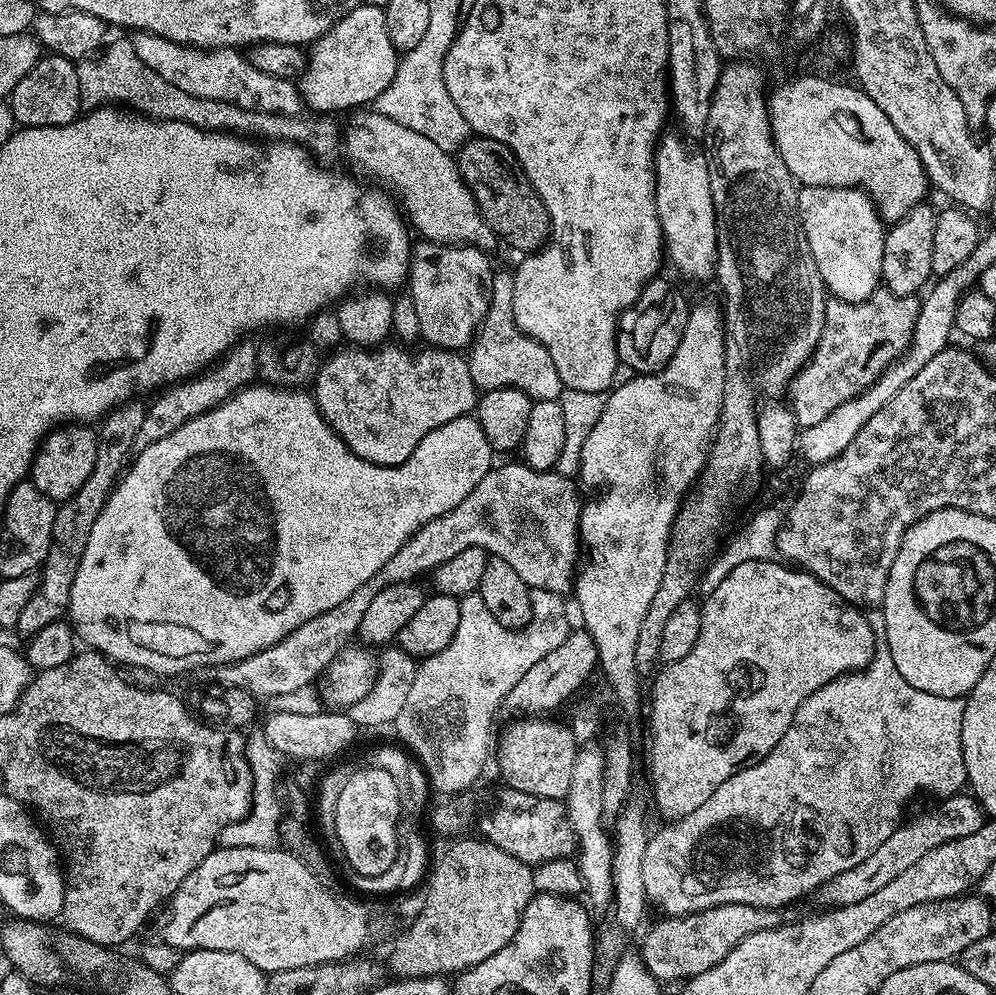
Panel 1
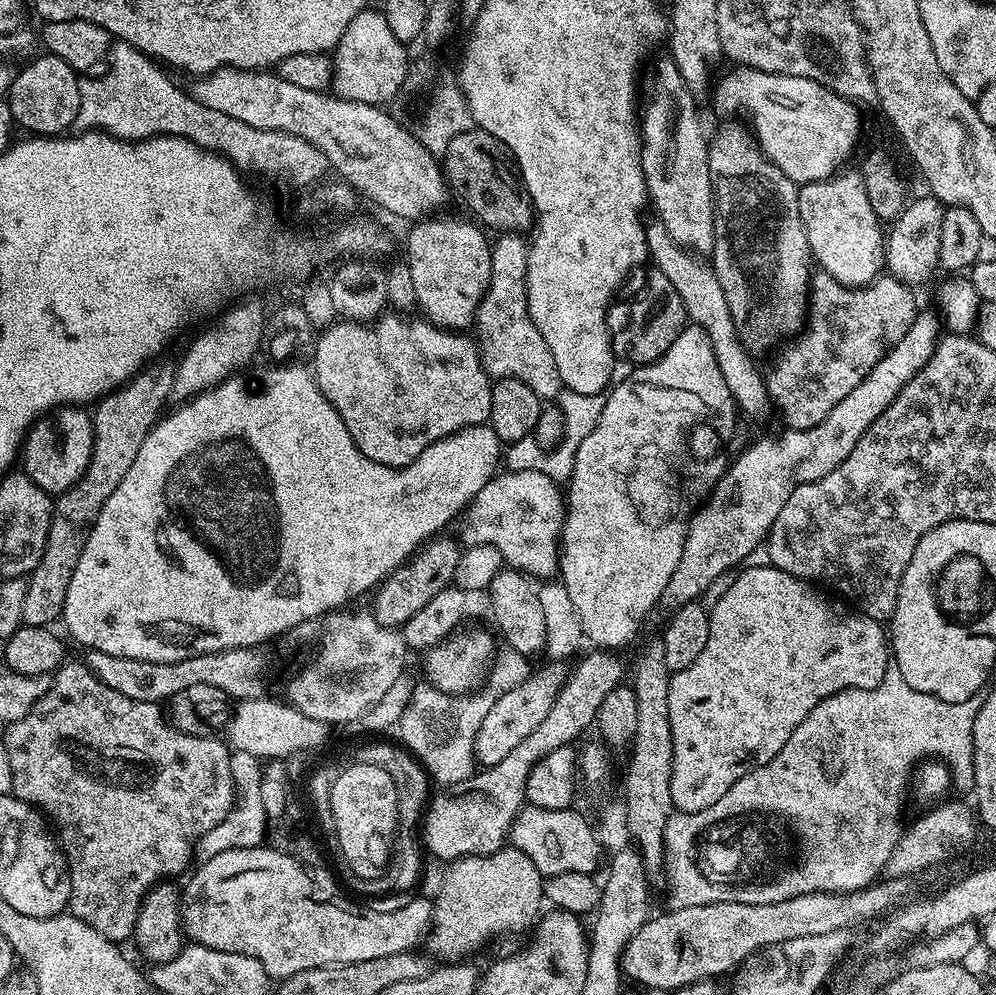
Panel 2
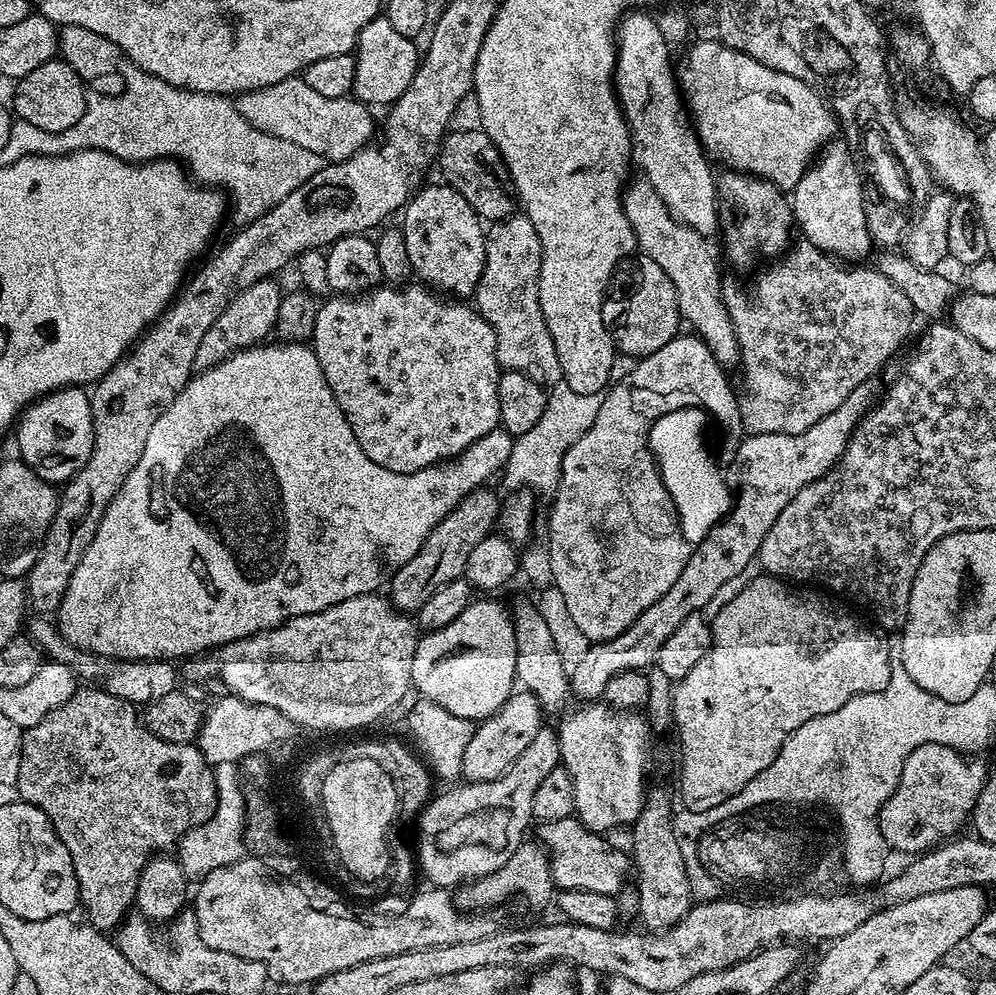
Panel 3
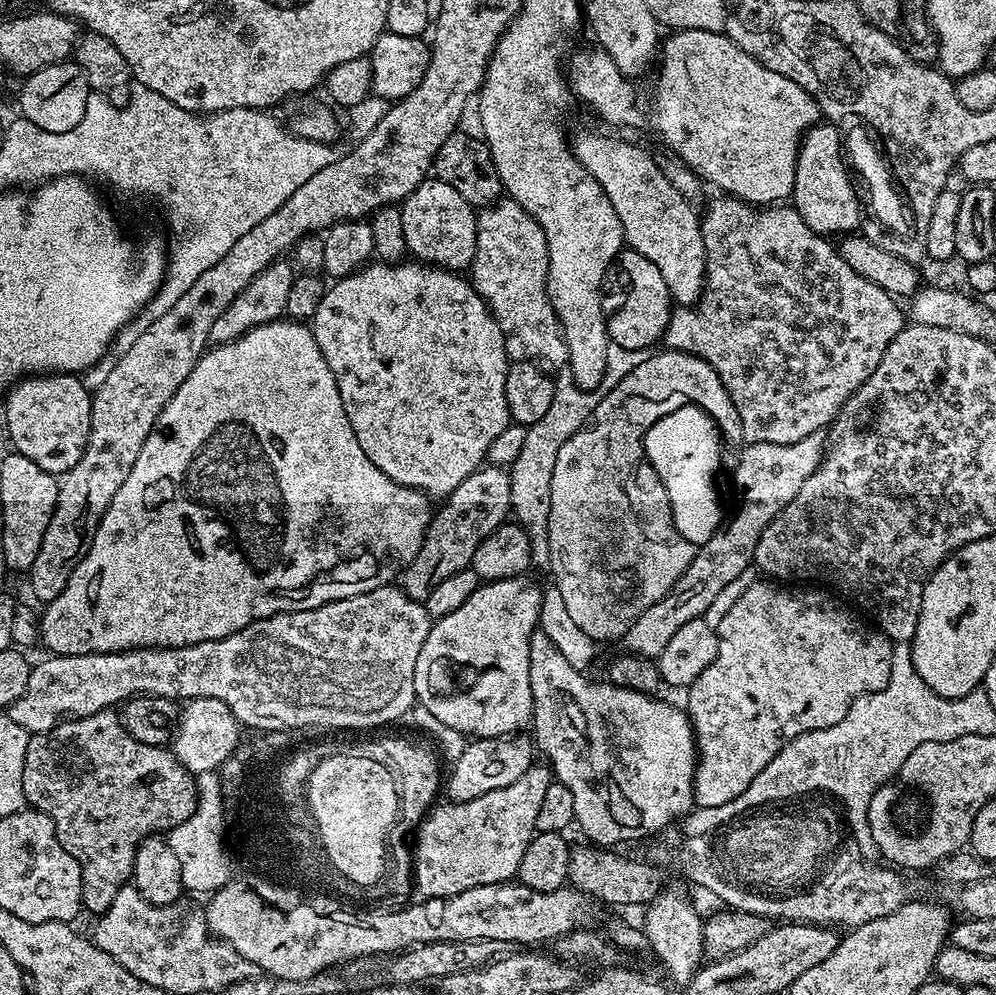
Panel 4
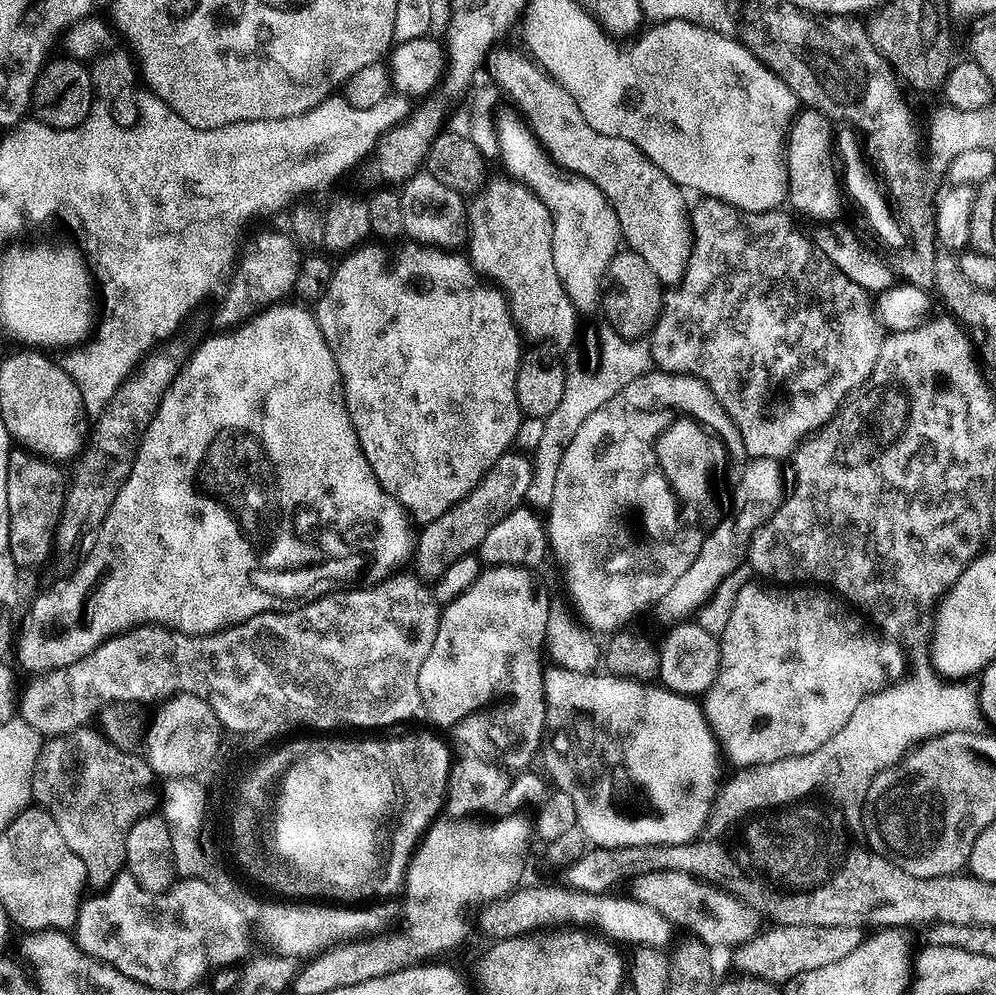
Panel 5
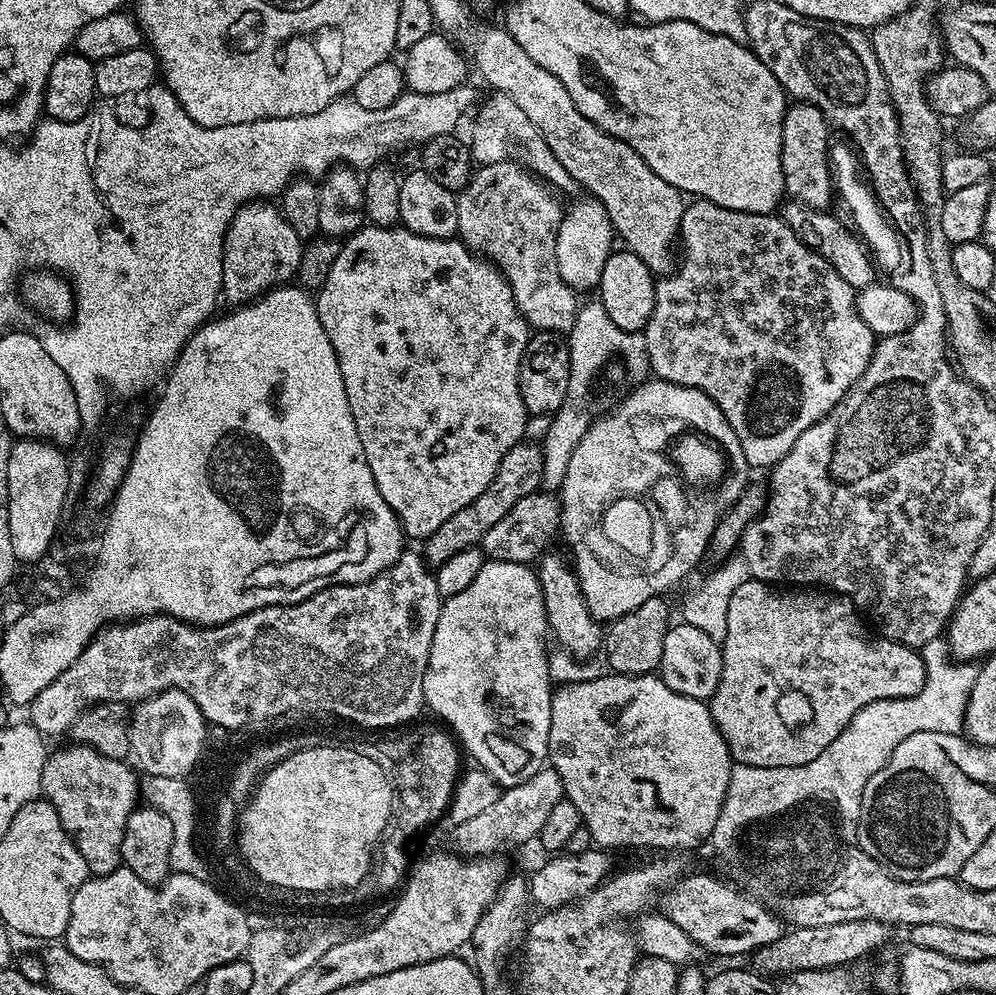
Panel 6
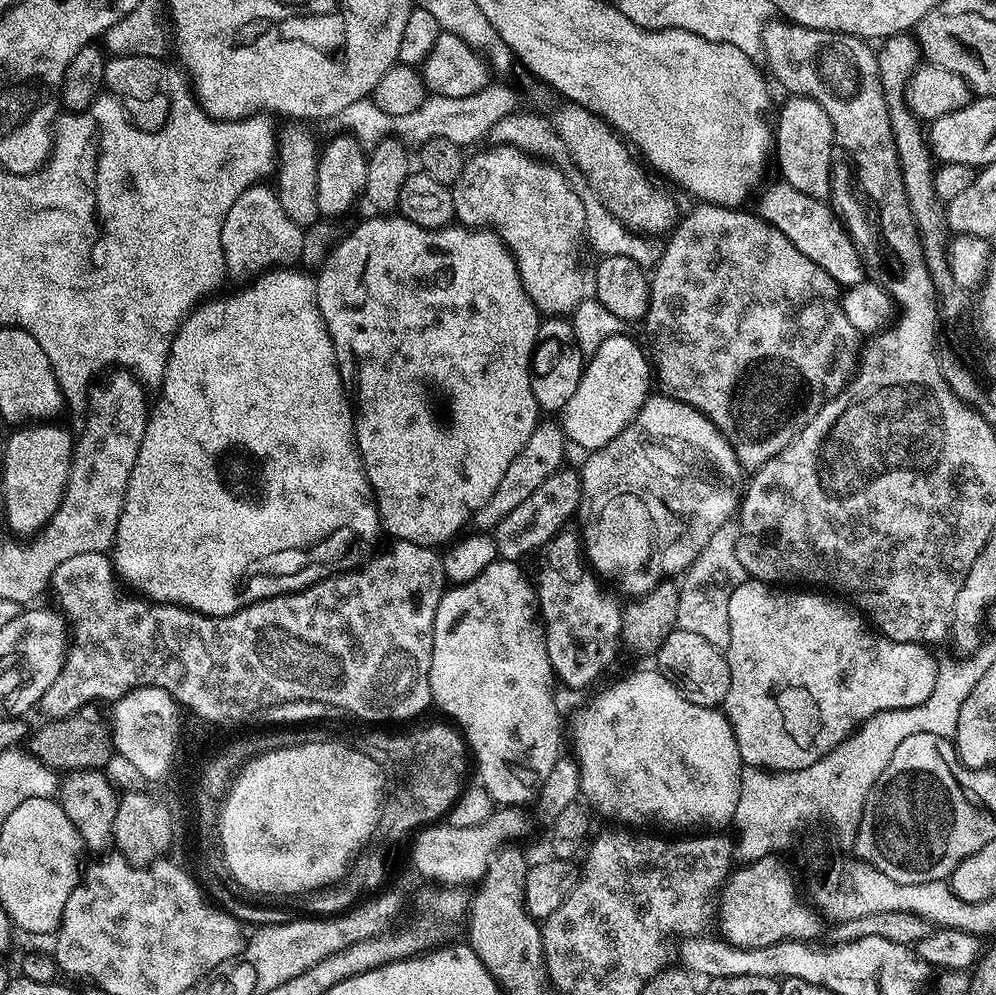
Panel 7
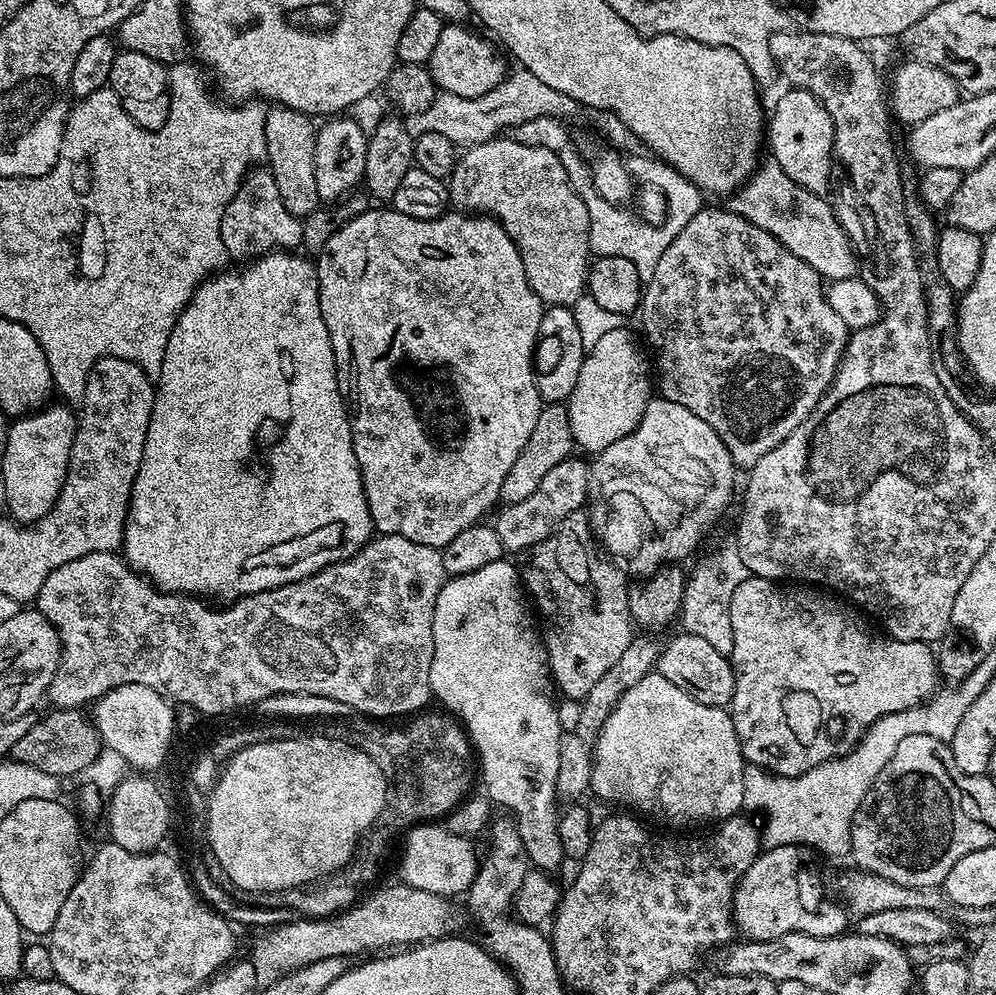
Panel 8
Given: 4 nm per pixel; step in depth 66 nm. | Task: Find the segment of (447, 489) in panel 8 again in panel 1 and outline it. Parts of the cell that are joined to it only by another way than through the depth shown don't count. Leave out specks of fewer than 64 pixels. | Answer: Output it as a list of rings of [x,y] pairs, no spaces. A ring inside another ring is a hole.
[[[396,342],[378,348],[344,346],[331,353],[316,374],[314,399],[324,421],[334,429],[338,438],[342,438],[342,442],[346,442],[349,450],[366,462],[387,468],[404,464],[428,432],[454,422],[454,418],[469,415],[478,403],[478,389],[474,378],[470,378],[470,366],[459,351],[431,346],[416,351]]]

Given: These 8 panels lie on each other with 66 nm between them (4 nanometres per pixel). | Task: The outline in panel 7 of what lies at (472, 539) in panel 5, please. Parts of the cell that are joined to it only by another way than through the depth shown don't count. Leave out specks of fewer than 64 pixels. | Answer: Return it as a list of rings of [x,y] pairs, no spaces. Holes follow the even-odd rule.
[[[541,423],[530,434],[524,449],[516,455],[514,462],[506,466],[506,474],[502,474],[502,482],[498,482],[498,490],[490,494],[488,501],[477,510],[474,517],[474,524],[477,524],[479,531],[484,534],[491,533],[514,510],[514,506],[519,506],[521,502],[526,502],[542,482],[546,482],[548,476],[553,476],[555,472],[561,471],[564,460],[564,444],[566,437],[559,423]]]

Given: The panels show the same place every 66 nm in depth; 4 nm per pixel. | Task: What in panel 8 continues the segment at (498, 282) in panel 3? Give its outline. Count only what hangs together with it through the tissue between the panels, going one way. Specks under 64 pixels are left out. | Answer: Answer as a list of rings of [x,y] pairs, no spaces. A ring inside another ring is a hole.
[[[493,138],[476,144],[457,159],[450,175],[448,194],[457,209],[468,214],[490,216],[506,230],[522,258],[526,278],[541,304],[566,308],[585,295],[590,267],[586,206],[570,186],[566,170],[562,170],[562,162],[558,162],[553,152],[538,146],[526,146],[511,138]]]

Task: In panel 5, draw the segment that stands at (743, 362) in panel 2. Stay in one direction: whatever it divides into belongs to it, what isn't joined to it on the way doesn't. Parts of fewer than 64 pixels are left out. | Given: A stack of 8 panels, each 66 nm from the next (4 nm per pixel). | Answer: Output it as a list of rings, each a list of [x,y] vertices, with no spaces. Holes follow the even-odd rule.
[[[497,46],[488,53],[486,72],[496,79],[497,89],[505,88],[513,102],[517,104],[519,115],[523,117],[529,128],[532,129],[537,140],[544,146],[544,151],[560,165],[566,172],[575,172],[578,176],[584,176],[610,202],[614,214],[618,218],[620,235],[623,243],[629,249],[642,254],[642,259],[654,270],[654,274],[660,279],[661,285],[676,286],[684,279],[688,259],[692,253],[692,221],[690,219],[689,201],[684,201],[685,193],[680,185],[675,184],[667,174],[658,170],[638,146],[634,146],[632,140],[626,138],[614,138],[610,134],[602,134],[594,130],[582,118],[582,110],[578,110],[578,102],[570,98],[570,94],[553,80],[535,60],[529,58],[523,51],[515,52],[512,48]]]

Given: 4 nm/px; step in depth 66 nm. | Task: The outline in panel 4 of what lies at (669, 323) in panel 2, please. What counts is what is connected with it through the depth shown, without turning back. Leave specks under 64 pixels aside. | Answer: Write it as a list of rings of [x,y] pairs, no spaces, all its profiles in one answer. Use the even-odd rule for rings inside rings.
[[[625,247],[618,257],[618,268],[619,264],[632,281],[629,282],[628,293],[617,306],[616,313],[607,317],[608,339],[626,350],[645,351],[650,349],[651,344],[659,345],[663,341],[664,331],[672,317],[674,301],[658,266],[654,266],[650,258],[638,254],[638,250]]]

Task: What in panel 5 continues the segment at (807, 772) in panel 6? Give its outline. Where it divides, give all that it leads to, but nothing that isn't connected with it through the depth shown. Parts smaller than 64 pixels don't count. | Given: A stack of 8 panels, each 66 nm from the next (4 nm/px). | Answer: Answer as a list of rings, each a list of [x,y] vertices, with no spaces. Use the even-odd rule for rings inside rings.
[[[931,659],[916,660],[913,664],[911,661],[907,675],[889,684],[881,692],[875,692],[858,702],[854,714],[850,714],[850,722],[846,722],[838,734],[834,734],[817,749],[800,756],[743,769],[733,784],[725,788],[723,785],[708,815],[708,821],[712,823],[712,828],[717,828],[719,824],[728,824],[736,812],[752,808],[752,804],[761,804],[767,796],[804,792],[804,788],[812,788],[812,784],[827,782],[836,788],[836,792],[840,792],[840,796],[844,796],[845,821],[852,826],[859,825],[866,790],[870,790],[870,782],[874,782],[877,774],[894,767],[917,744],[947,732],[979,729],[980,722],[979,691],[975,683],[945,682],[933,668]]]

